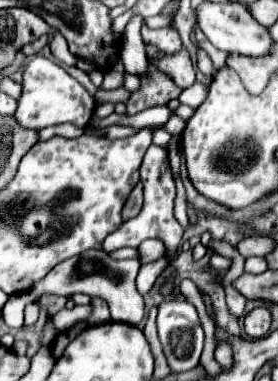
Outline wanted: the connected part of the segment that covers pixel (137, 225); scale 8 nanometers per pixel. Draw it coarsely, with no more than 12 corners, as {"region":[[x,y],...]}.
{"region":[[150,146],[140,178],[142,212],[102,242],[104,252],[166,244],[166,258],[182,242],[174,218],[176,188],[168,152]]}

